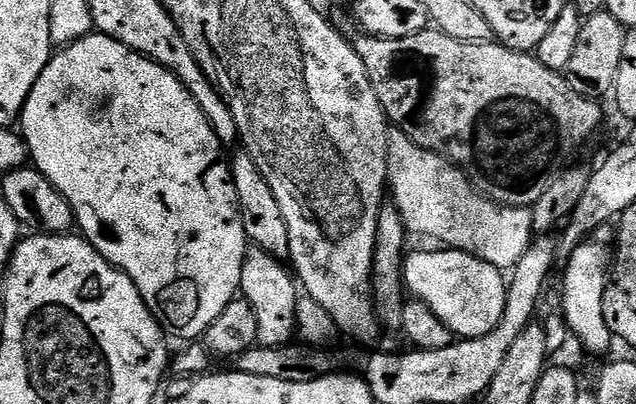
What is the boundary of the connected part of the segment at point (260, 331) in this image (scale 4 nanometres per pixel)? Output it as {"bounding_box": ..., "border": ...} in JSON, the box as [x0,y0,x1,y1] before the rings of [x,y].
{"bounding_box":[240,247,299,348],"border":[[[247,247],[240,296],[241,299],[248,302],[248,306],[252,306],[252,310],[256,314],[257,347],[279,348],[295,339],[298,331],[296,306],[299,295],[299,285],[296,283],[291,269],[283,261],[277,260],[262,248]]]}

